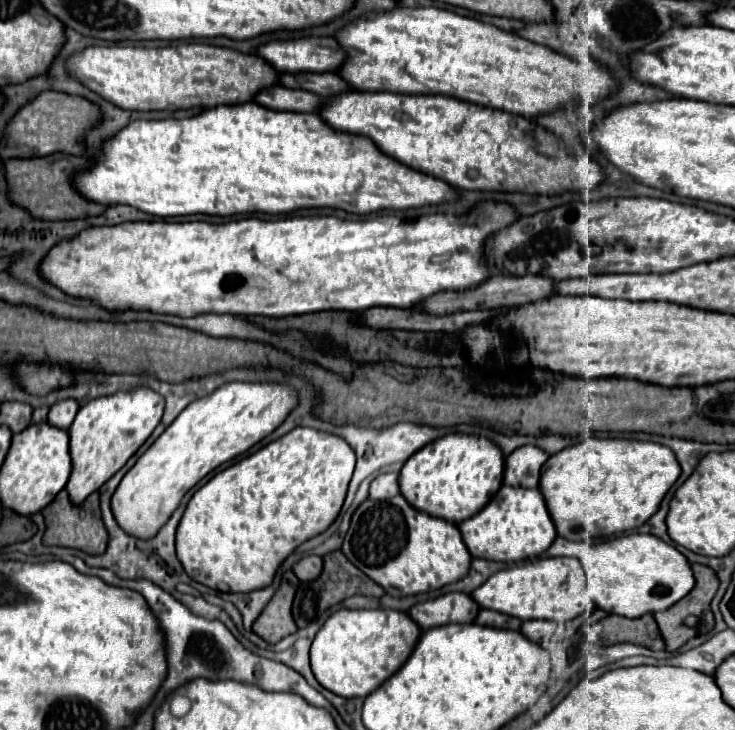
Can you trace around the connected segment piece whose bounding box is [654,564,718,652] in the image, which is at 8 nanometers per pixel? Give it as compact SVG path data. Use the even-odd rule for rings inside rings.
M692 564L692 572L694 572L694 578L696 578L694 590L684 600L674 604L672 608L654 614L658 628L660 628L660 634L666 642L666 650L670 650L670 652L680 648L686 640L690 640L698 634L706 634L714 628L714 616L712 616L712 610L710 610L710 602L712 602L716 590L718 590L718 578L716 578L712 568L702 566L702 564Z

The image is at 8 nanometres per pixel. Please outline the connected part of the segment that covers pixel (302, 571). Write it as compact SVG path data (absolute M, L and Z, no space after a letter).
M304 556L304 558L300 558L300 560L294 564L292 572L294 572L300 580L304 580L304 582L316 580L316 578L320 576L320 572L322 572L322 558L320 558L320 556Z

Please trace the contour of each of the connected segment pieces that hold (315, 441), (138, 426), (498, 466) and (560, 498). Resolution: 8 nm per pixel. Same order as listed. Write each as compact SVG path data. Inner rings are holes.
M294 428L252 456L220 470L190 498L176 530L176 552L186 574L220 592L252 592L272 582L280 562L302 542L324 532L338 516L354 472L354 452L344 438L314 428Z
M138 386L132 390L120 390L110 396L94 398L78 410L70 426L70 456L74 468L66 484L74 504L84 502L88 494L98 490L128 462L128 458L148 440L148 436L162 420L164 406L164 396L148 386Z
M446 434L404 462L400 470L400 492L416 510L460 524L492 500L502 486L502 472L504 454L498 444L474 434Z
M586 438L552 454L542 468L540 490L558 536L590 540L642 526L680 476L676 454L656 442Z

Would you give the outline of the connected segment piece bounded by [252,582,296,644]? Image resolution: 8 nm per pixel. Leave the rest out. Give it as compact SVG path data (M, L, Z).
M282 582L278 592L266 604L264 612L256 618L256 624L252 626L252 630L268 644L276 644L284 636L296 632L296 624L290 612L292 600L294 600L294 586L290 582Z

